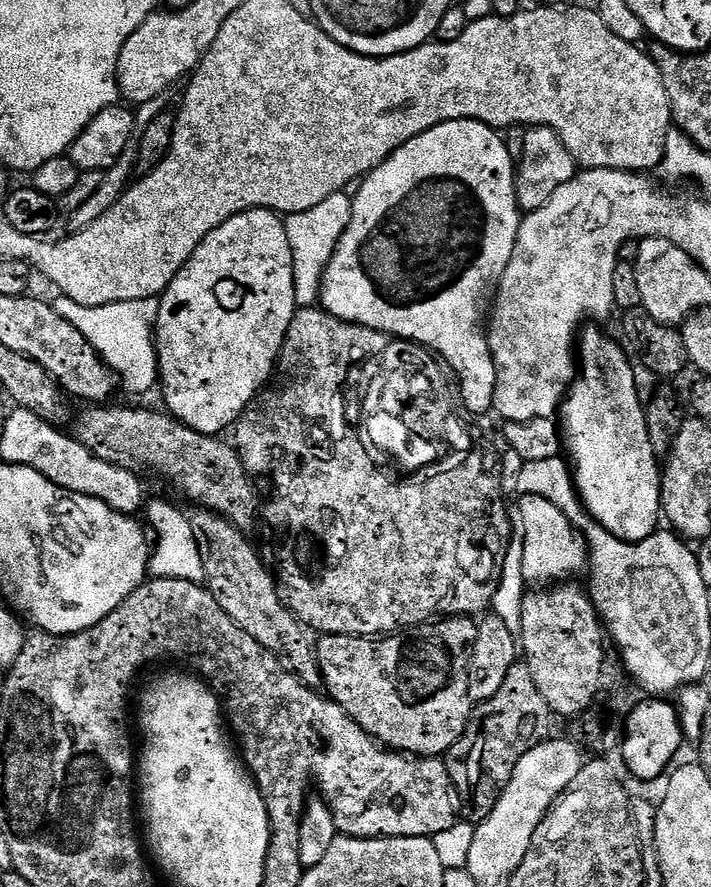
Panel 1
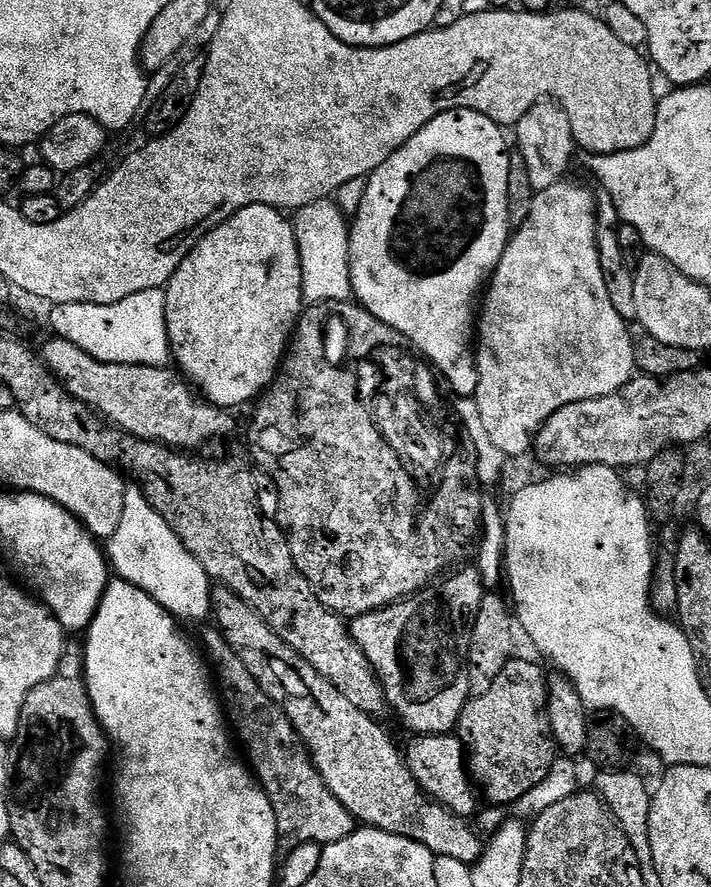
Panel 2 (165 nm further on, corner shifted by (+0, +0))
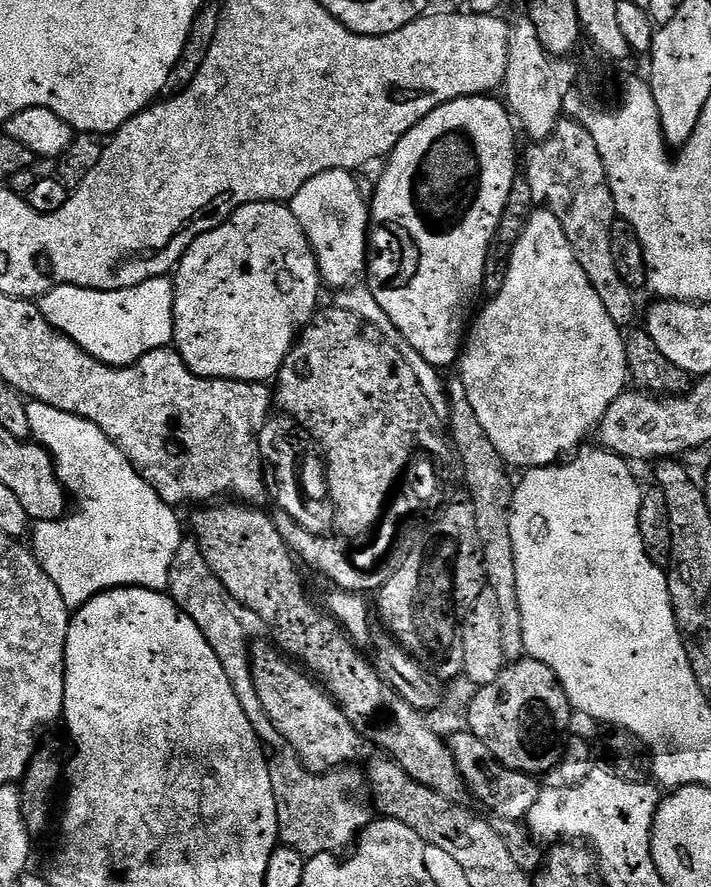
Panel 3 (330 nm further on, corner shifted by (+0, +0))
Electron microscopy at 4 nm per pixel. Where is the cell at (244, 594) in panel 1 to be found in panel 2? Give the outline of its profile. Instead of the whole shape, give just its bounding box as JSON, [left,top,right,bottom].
[211,586,486,866]

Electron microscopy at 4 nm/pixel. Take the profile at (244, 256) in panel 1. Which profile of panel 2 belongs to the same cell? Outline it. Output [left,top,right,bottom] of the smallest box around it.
[164,204,306,410]

